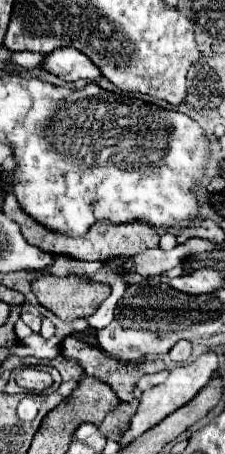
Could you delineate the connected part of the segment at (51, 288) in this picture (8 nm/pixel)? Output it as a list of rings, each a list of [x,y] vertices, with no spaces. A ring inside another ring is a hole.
[[[37,273],[31,281],[31,291],[45,309],[67,323],[95,313],[95,307],[111,293],[107,285],[97,285],[75,275],[55,277],[51,273]]]

